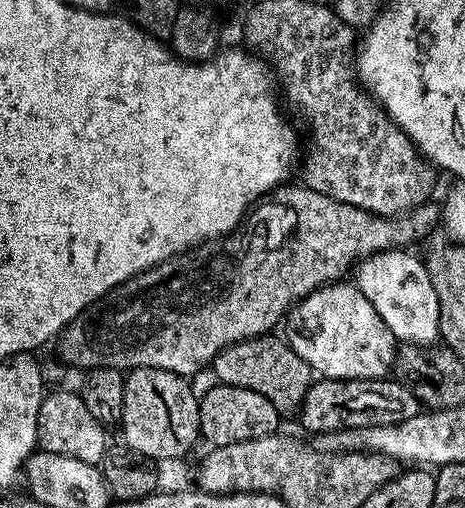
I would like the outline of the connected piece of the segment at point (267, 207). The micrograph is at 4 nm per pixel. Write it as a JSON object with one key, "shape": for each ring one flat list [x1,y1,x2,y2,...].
{"shape":[[283,184,276,190,271,190,269,195,250,207,244,221,239,225,233,234,225,238,215,238,211,241,204,242,200,246,200,252,194,249,186,251,186,260,178,262,178,268,170,270,164,278,158,282,152,282,144,288,136,290,124,290,124,294,118,298,115,290,109,290,100,300,96,300,88,309,82,310,80,316,76,316,67,324,62,333,56,339,58,345,57,357,65,362,67,367,74,366,79,372,95,370,96,368,116,368,123,372,139,370,140,368,164,368,164,372,176,372,183,376,198,374,202,369,209,367,224,348,228,348,237,342,243,342,249,338,261,338,269,335,270,330,278,321,285,319,290,313,290,307,301,298,309,296,313,290,319,290,322,286,328,286,336,282,343,281,347,277,346,273,353,271,358,263,370,258,373,254,383,254,389,250,401,250,403,248,413,247,413,242,418,242,421,238,426,238,433,232,437,226,440,226,440,206,434,203,434,200,427,200,424,205,417,206,415,210,409,210,407,214,400,215,399,218,385,218,376,216,372,212,364,212,364,208,356,208,352,204,344,204,340,200,332,200,332,196,324,196,315,190,309,190,304,184,290,186]]}

